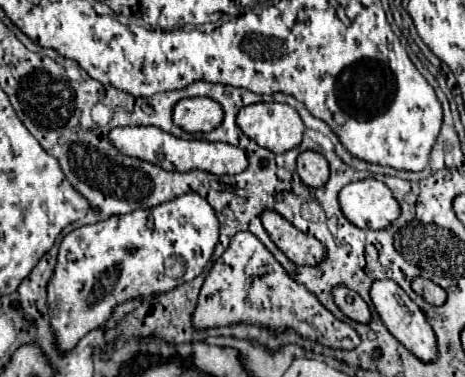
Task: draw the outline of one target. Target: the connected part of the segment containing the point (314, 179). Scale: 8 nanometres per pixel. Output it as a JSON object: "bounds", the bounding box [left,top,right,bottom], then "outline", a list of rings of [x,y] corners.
{"bounds":[297,151,329,187],"outline":[[[305,151],[297,159],[297,175],[307,187],[323,187],[329,181],[329,163],[321,153]]]}

